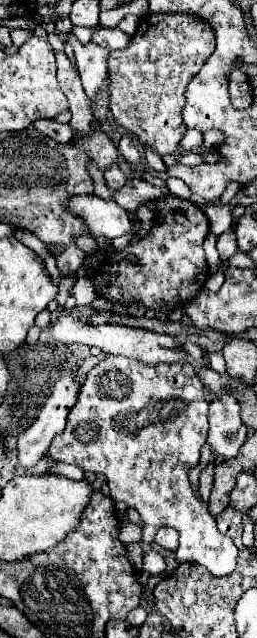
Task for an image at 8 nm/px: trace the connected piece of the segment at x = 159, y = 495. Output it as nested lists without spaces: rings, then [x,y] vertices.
[[[105,357],[103,361],[99,361],[89,373],[87,373],[87,379],[83,381],[81,385],[81,391],[77,395],[77,401],[75,405],[71,407],[69,411],[69,417],[67,417],[67,427],[61,435],[57,435],[51,445],[49,445],[49,457],[55,459],[55,461],[63,461],[63,463],[71,463],[71,465],[77,465],[81,467],[83,471],[93,471],[93,473],[103,473],[107,479],[109,479],[109,489],[111,489],[111,497],[115,501],[123,501],[127,503],[129,507],[137,509],[137,513],[141,515],[141,519],[145,521],[145,527],[143,527],[143,543],[153,543],[155,541],[155,535],[159,527],[175,527],[179,531],[179,549],[177,549],[177,561],[179,563],[199,563],[203,567],[207,567],[211,571],[211,575],[215,577],[225,577],[229,573],[235,571],[235,561],[237,561],[237,547],[235,543],[231,541],[231,537],[223,535],[217,531],[217,525],[215,525],[215,517],[209,515],[207,511],[207,505],[203,501],[199,501],[199,497],[195,497],[193,489],[191,489],[191,483],[189,483],[189,471],[199,463],[199,457],[201,457],[201,447],[205,445],[205,437],[207,437],[207,407],[209,403],[205,401],[205,395],[203,395],[203,385],[199,381],[199,377],[195,375],[193,367],[189,363],[181,363],[181,365],[137,365],[137,361],[129,361],[127,357]]]

